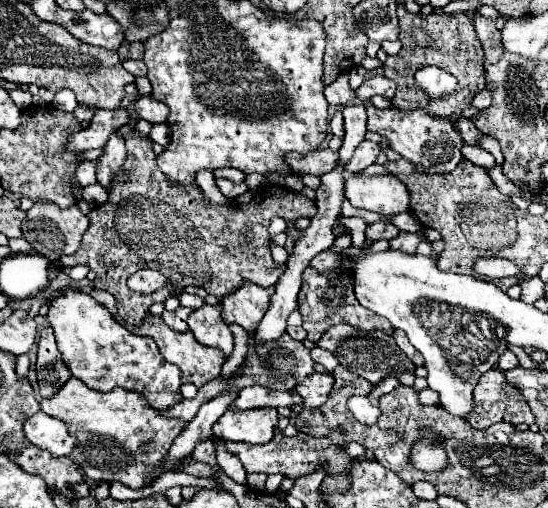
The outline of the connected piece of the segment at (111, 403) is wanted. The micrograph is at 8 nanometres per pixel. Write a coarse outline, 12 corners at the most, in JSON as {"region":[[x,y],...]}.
{"region":[[71,378],[41,410],[87,478],[143,488],[187,422]]}

